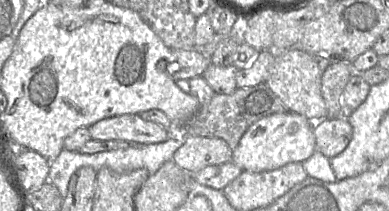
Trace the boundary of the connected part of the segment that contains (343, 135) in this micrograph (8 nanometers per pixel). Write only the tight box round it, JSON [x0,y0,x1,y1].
[313,118,353,159]

